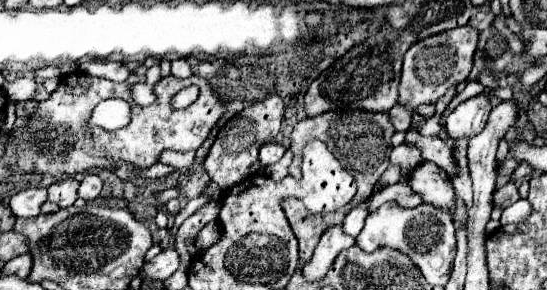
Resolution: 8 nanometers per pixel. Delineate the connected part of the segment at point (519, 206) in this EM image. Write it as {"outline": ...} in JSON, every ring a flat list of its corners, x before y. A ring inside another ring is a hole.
{"outline":[[518,200,514,202,512,206,504,208,502,212,502,218,500,218,500,224,518,224,522,220,528,218,528,212,530,212,530,202,528,200]]}

